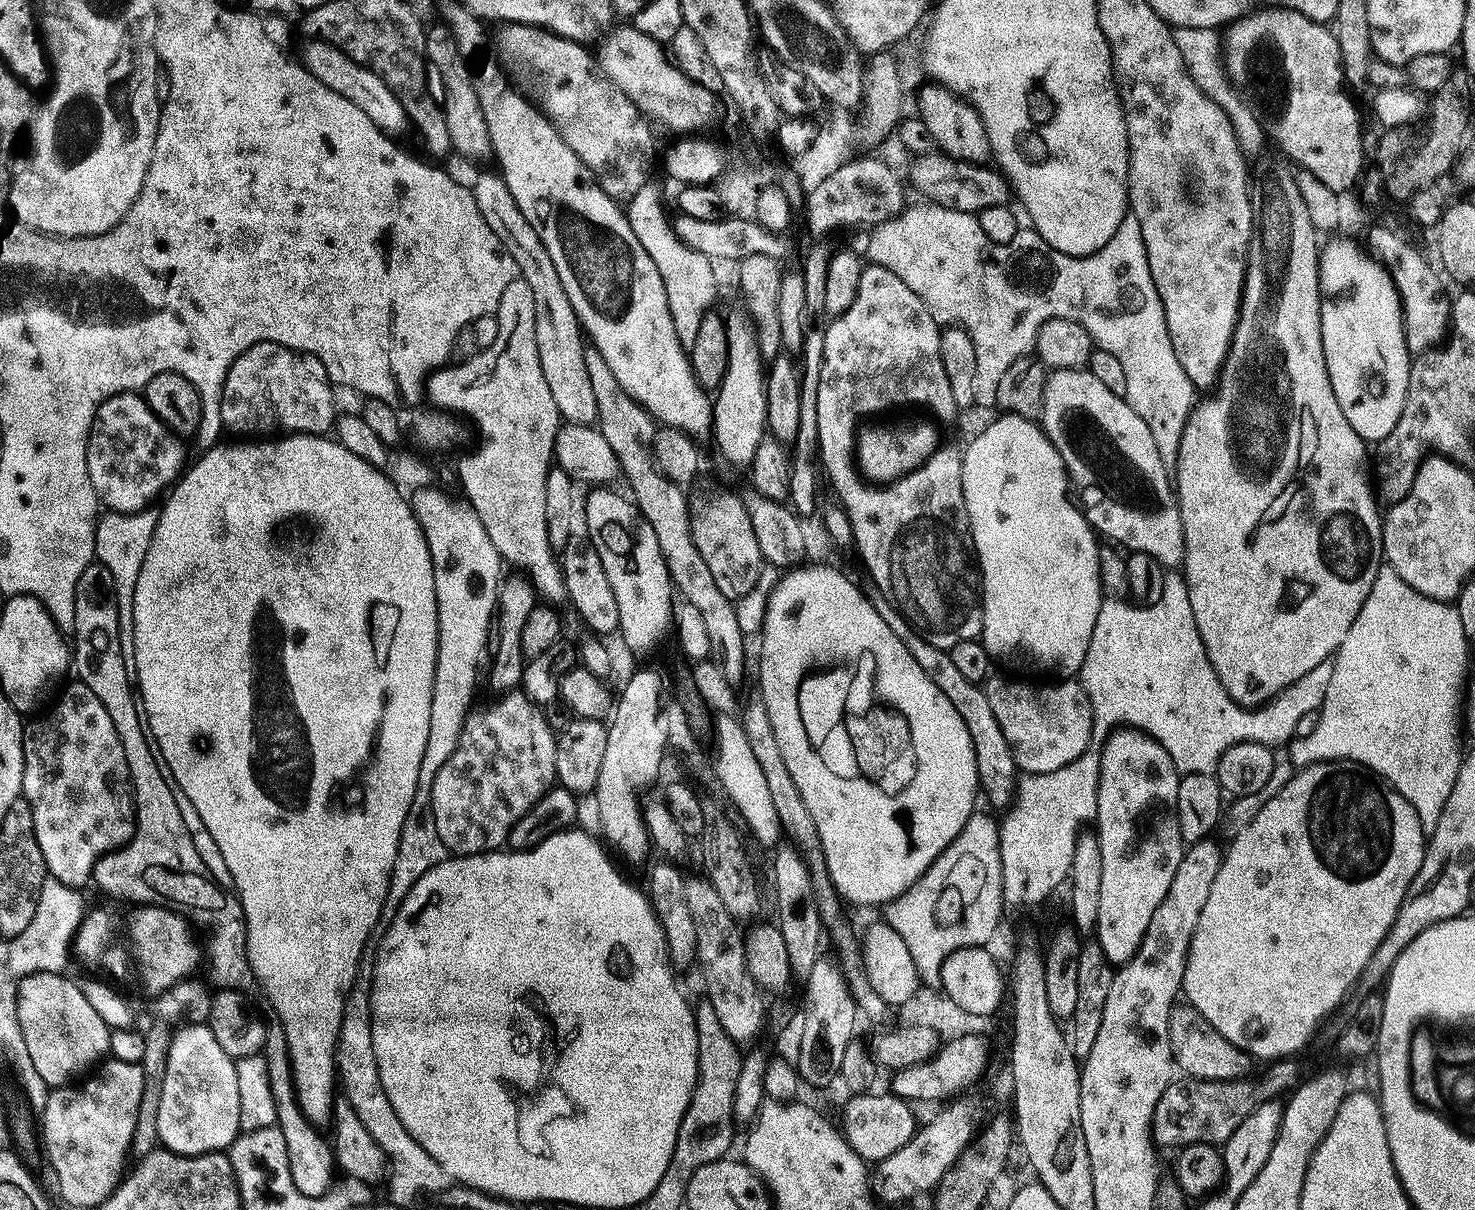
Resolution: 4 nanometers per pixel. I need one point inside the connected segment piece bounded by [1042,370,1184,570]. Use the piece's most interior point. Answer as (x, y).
(1113, 463)

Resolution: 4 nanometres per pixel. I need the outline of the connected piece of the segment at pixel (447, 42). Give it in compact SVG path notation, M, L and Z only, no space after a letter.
M439 26L433 31L430 30L426 43L425 55L431 64L440 74L440 82L444 92L442 107L447 118L448 130L456 154L466 156L470 160L480 160L492 151L489 128L486 126L485 115L482 114L481 104L475 87L475 79L471 67L467 66L467 59L457 48L454 39L451 38L451 31L444 26Z

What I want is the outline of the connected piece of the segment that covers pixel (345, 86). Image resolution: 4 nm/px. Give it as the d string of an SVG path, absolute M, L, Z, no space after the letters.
M313 39L308 43L310 44L304 48L302 63L310 75L318 78L318 82L334 90L334 94L342 94L342 98L350 98L350 102L354 102L354 106L358 106L358 110L362 110L366 118L374 122L374 126L378 126L389 136L400 138L407 128L409 130L410 119L407 110L382 76L375 73L372 68L365 68L352 60L342 48L332 43L325 43L322 39Z

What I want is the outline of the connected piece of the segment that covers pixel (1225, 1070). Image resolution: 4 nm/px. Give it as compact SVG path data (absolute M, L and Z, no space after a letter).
M1182 1004L1173 1009L1170 1022L1170 1040L1173 1063L1189 1079L1235 1082L1249 1079L1253 1075L1251 1073L1252 1067L1254 1067L1252 1057L1241 1051L1240 1048L1236 1048L1232 1043L1226 1042L1226 1038L1214 1030L1205 1019L1202 1019L1192 1005Z

